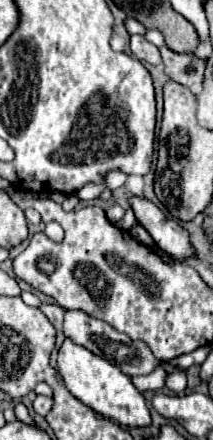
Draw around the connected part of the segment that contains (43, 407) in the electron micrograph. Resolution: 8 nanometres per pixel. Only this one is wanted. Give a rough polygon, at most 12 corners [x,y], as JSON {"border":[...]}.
{"border":[[37,396],[33,410],[45,416],[53,406],[53,398]]}

